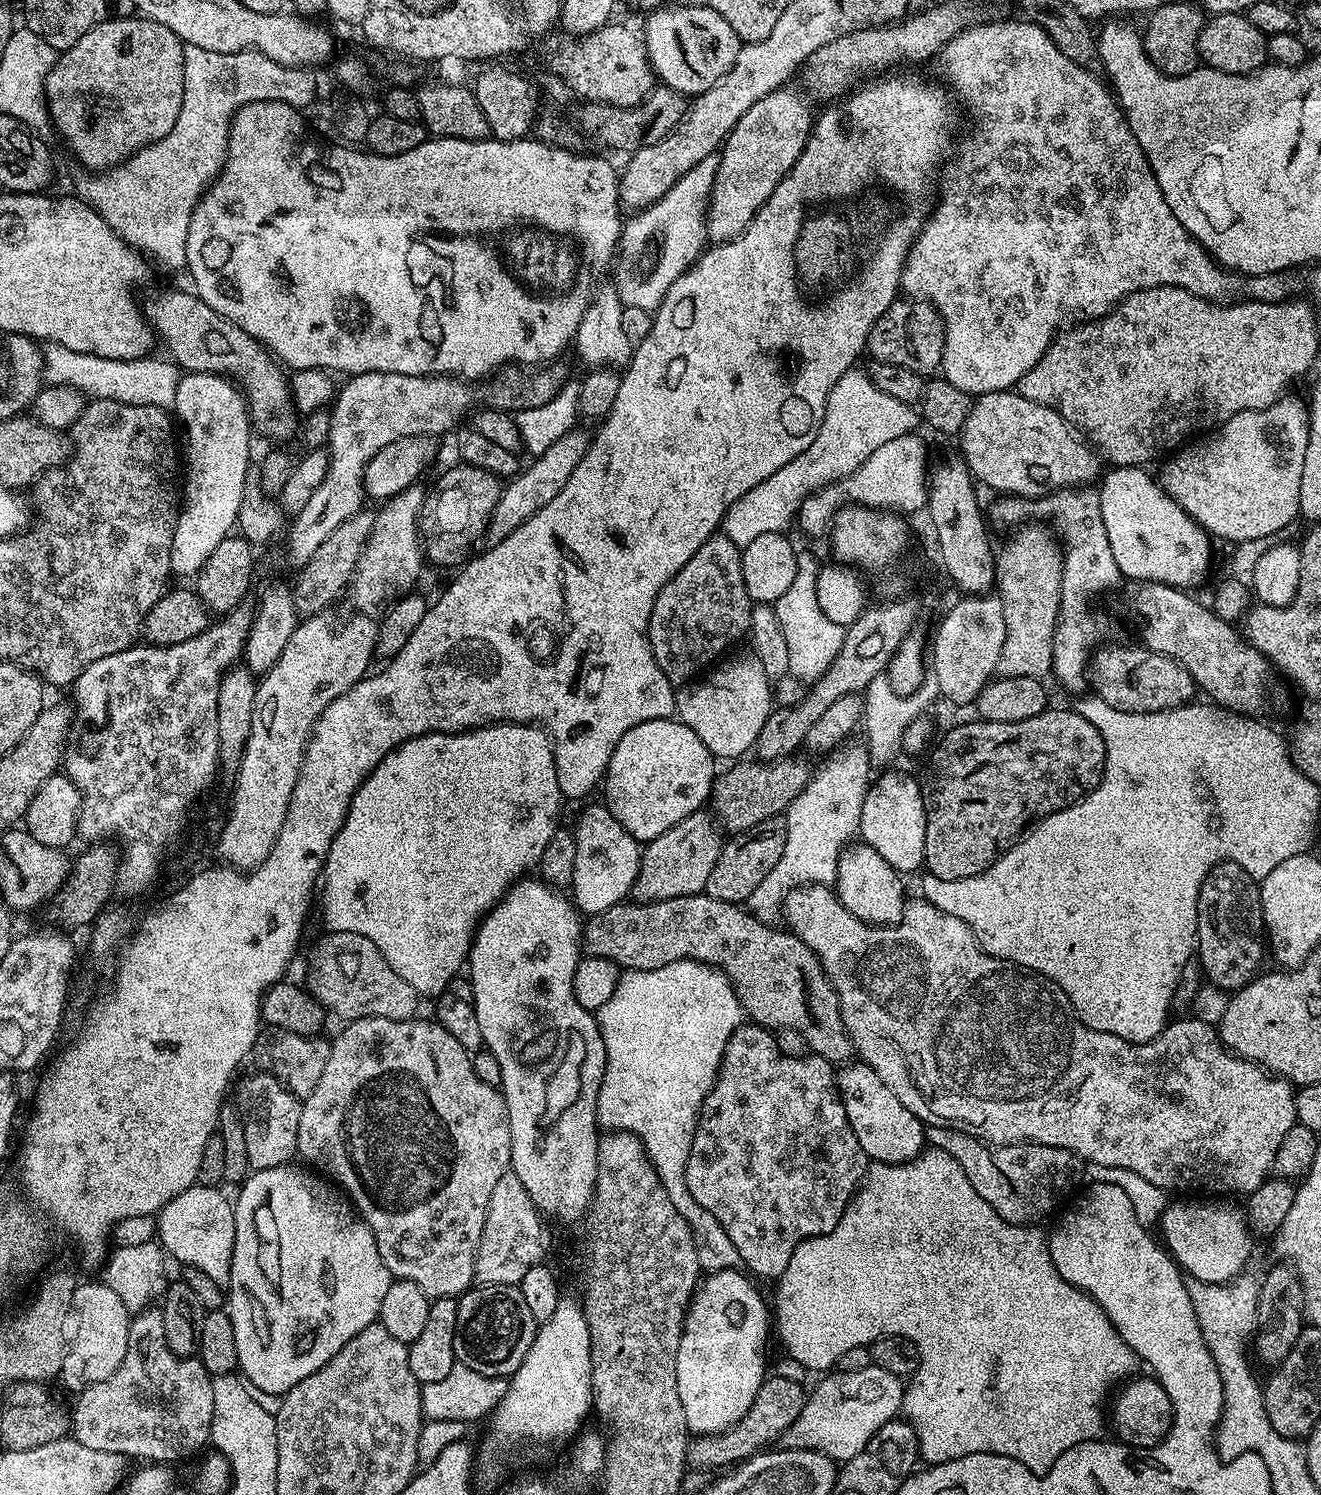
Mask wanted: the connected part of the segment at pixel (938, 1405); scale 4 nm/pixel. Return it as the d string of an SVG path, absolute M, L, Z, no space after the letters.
M931 1146L925 1147L924 1151L921 1152L915 1160L907 1160L905 1164L869 1163L868 1171L864 1173L864 1179L860 1181L860 1186L856 1189L852 1201L846 1206L846 1210L842 1214L838 1226L834 1226L834 1230L830 1230L821 1236L803 1240L794 1250L794 1254L790 1254L790 1266L786 1266L786 1270L774 1284L774 1288L776 1288L776 1308L774 1304L775 1331L776 1328L780 1331L780 1340L784 1343L784 1348L788 1351L788 1356L794 1363L801 1364L802 1367L809 1368L812 1372L821 1371L820 1373L835 1366L838 1362L838 1358L842 1358L842 1354L846 1354L846 1350L850 1350L854 1346L870 1346L879 1336L901 1336L902 1338L910 1338L910 1342L914 1342L916 1353L920 1356L920 1365L915 1374L907 1381L904 1390L902 1416L903 1419L908 1421L910 1426L914 1426L914 1434L918 1438L918 1446L920 1447L920 1460L923 1461L925 1465L931 1466L933 1464L941 1464L947 1460L957 1460L966 1454L989 1452L990 1454L1002 1454L1006 1458L1014 1458L1018 1462L1022 1462L1022 1466L1026 1466L1032 1472L1043 1474L1051 1470L1054 1466L1054 1462L1058 1462L1058 1458L1062 1454L1066 1454L1066 1450L1070 1450L1074 1446L1078 1446L1087 1440L1095 1440L1103 1433L1100 1431L1103 1430L1104 1424L1106 1428L1106 1408L1103 1408L1100 1403L1107 1398L1108 1387L1110 1387L1111 1384L1117 1383L1116 1385L1119 1385L1121 1382L1127 1381L1129 1377L1135 1373L1132 1371L1135 1370L1136 1364L1138 1365L1138 1357L1130 1346L1126 1346L1126 1342L1122 1342L1118 1330L1110 1322L1110 1318L1104 1313L1102 1306L1098 1306L1096 1299L1093 1296L1087 1296L1082 1289L1072 1287L1072 1285L1066 1283L1058 1274L1058 1270L1050 1258L1050 1250L1048 1249L1045 1233L1040 1233L1038 1229L1039 1227L1036 1226L1011 1224L1003 1220L990 1206L990 1202L986 1202L986 1198L982 1198L978 1194L978 1190L974 1190L974 1186L970 1186L970 1178L966 1178L962 1166L958 1166L958 1162L954 1162L954 1158L950 1158L950 1154L946 1154L946 1150L938 1150Z

